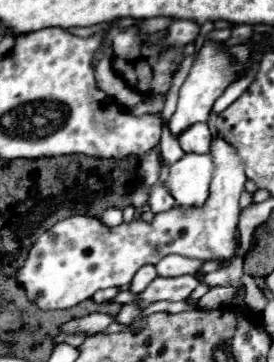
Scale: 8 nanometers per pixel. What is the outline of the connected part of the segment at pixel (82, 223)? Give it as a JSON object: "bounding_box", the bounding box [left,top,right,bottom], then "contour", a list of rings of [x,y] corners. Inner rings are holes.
{"bounding_box":[18,138,246,310],"contour":[[[216,138],[210,156],[216,170],[210,184],[210,198],[202,208],[170,208],[168,212],[156,214],[152,222],[132,220],[116,228],[108,228],[88,216],[70,216],[54,224],[30,248],[24,268],[18,272],[18,282],[26,286],[28,298],[40,310],[66,310],[92,298],[96,290],[130,284],[144,264],[156,264],[168,254],[180,254],[200,262],[218,260],[222,268],[228,266],[238,248],[238,200],[246,174],[244,162],[226,140]]]}

